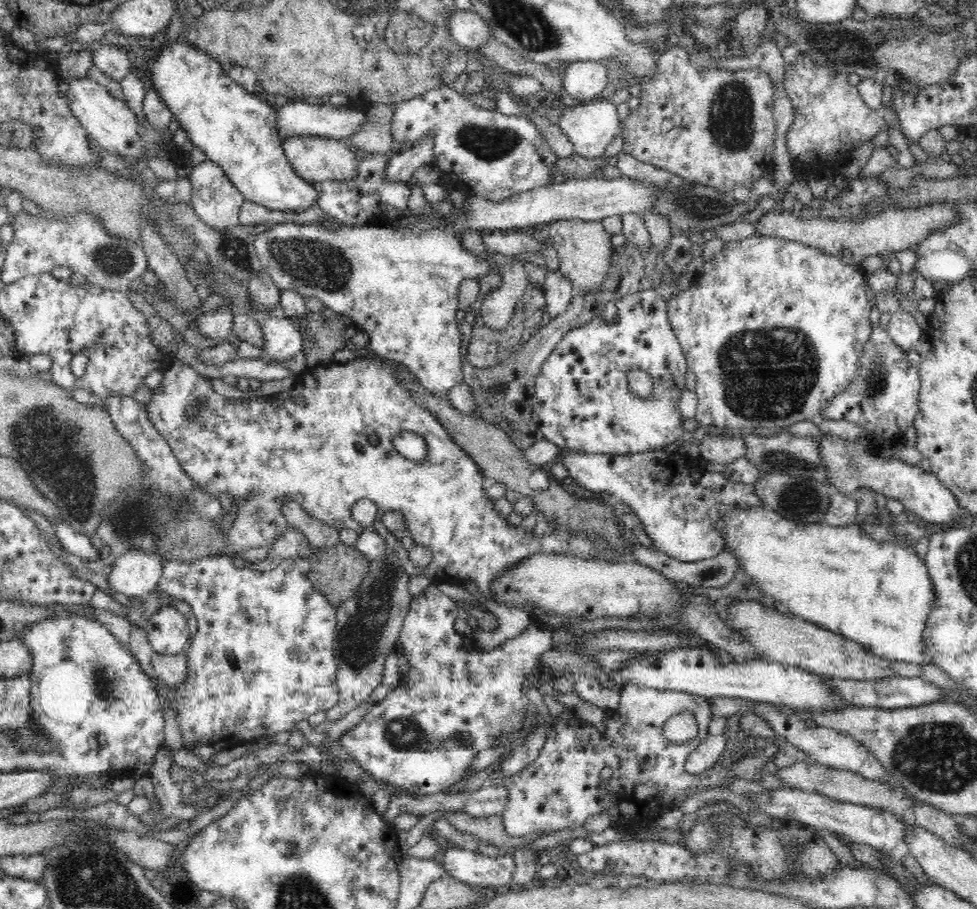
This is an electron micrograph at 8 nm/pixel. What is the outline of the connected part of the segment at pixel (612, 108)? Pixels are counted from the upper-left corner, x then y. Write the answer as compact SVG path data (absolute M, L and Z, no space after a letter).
M597 99L594 102L583 102L578 106L563 109L557 121L563 134L572 142L574 152L586 159L603 157L606 146L620 134L618 111L616 105L609 100Z

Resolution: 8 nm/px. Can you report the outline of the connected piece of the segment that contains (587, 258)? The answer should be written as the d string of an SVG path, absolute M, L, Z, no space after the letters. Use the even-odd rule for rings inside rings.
M553 221L550 224L550 239L559 258L558 270L563 277L570 278L575 296L590 296L607 277L613 245L612 236L606 232L600 221Z

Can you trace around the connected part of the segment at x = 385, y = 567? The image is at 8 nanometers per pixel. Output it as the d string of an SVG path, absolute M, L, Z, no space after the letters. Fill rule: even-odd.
M387 546L386 557L369 561L358 594L337 606L333 652L338 666L339 700L336 706L326 712L326 721L341 720L368 702L372 691L382 682L384 662L399 640L399 630L413 599L408 589L411 575L406 574L399 557L394 549Z

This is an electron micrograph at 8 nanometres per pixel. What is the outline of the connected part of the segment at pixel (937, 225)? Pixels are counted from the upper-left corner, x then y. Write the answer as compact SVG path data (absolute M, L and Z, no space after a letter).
M936 204L930 207L919 207L918 209L888 209L865 219L828 219L818 217L814 214L812 220L801 218L798 214L790 216L788 212L776 214L776 212L768 212L764 218L760 218L760 222L756 223L758 236L774 236L775 238L784 238L793 242L800 242L805 246L820 249L826 254L836 256L846 264L860 266L862 260L866 256L886 255L888 253L906 250L908 248L915 250L918 244L922 244L930 234L934 234L936 230L942 230L946 226L952 226L954 222L958 222L958 211L952 204Z

